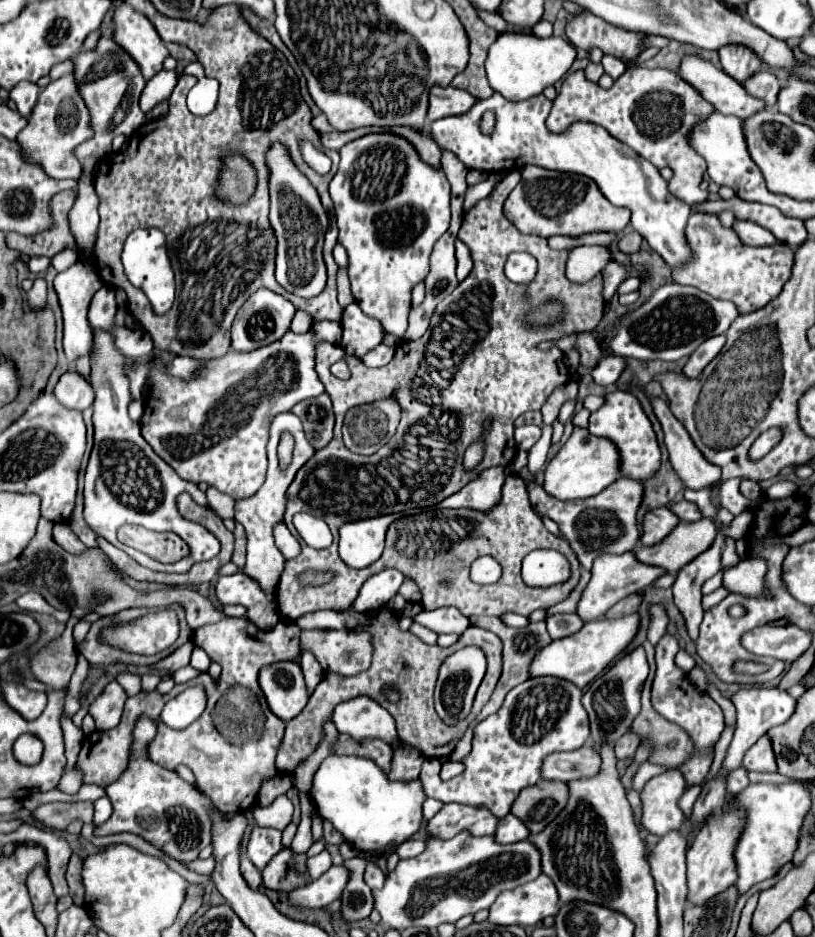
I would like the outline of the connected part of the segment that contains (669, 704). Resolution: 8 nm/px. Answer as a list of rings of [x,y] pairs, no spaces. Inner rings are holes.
[[[665,633],[661,637],[661,641],[655,645],[655,661],[657,661],[657,671],[655,671],[655,679],[653,679],[653,687],[651,687],[651,705],[653,709],[667,721],[679,725],[693,741],[693,757],[687,759],[687,763],[681,763],[677,769],[681,771],[687,783],[687,787],[691,787],[691,775],[707,775],[707,757],[711,755],[711,749],[715,747],[715,743],[719,741],[719,735],[725,727],[723,721],[723,713],[721,707],[707,695],[701,693],[691,679],[675,665],[675,655],[679,651],[679,643],[673,635]]]

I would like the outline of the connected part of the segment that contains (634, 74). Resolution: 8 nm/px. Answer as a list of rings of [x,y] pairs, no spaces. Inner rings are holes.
[[[627,67],[611,89],[601,89],[597,83],[587,81],[583,71],[575,71],[563,81],[557,99],[553,101],[553,109],[547,117],[547,129],[551,133],[563,133],[575,121],[601,125],[609,131],[609,135],[629,145],[655,167],[669,167],[673,171],[673,185],[669,185],[669,191],[675,197],[685,203],[701,203],[709,195],[699,189],[705,173],[705,159],[691,147],[689,131],[713,111],[715,109],[703,101],[691,85],[683,83],[675,71]]]

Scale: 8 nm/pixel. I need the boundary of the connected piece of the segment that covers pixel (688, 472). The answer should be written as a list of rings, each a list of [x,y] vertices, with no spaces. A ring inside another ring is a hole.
[[[651,397],[651,407],[661,423],[671,465],[681,477],[683,485],[693,491],[713,485],[721,475],[719,467],[703,459],[699,449],[691,443],[687,429],[675,419],[675,415],[669,411],[669,405],[661,397]]]

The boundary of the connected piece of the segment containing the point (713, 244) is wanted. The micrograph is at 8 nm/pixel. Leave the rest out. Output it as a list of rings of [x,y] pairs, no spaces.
[[[693,213],[687,221],[687,247],[691,249],[691,261],[671,269],[673,281],[691,285],[705,291],[711,297],[735,303],[741,315],[753,313],[775,299],[785,281],[791,277],[793,249],[789,245],[749,247],[739,243],[733,229],[725,229],[719,217]]]

